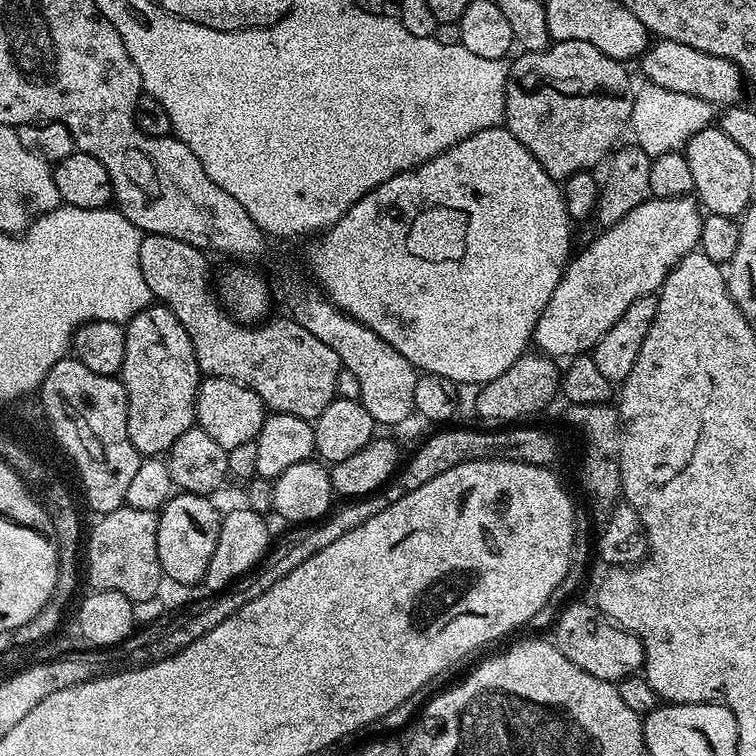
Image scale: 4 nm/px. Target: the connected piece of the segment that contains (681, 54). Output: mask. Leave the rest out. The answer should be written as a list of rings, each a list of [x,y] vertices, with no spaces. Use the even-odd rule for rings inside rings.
[[[657,39],[643,56],[638,65],[644,71],[644,80],[649,84],[657,84],[668,90],[678,90],[678,94],[694,94],[694,98],[702,98],[710,106],[732,106],[737,103],[736,95],[746,85],[745,77],[734,61],[706,54],[702,50],[694,50],[694,46],[686,46],[682,42]]]

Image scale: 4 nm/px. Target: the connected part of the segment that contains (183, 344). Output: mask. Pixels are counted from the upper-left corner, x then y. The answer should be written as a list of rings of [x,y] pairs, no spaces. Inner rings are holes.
[[[159,302],[134,314],[132,319],[127,321],[124,337],[126,354],[119,375],[122,377],[128,399],[126,434],[134,450],[138,450],[141,457],[160,458],[171,450],[174,442],[182,438],[182,434],[186,434],[186,430],[190,430],[197,423],[196,395],[200,389],[202,373],[196,361],[194,346],[190,342],[190,334],[186,334],[186,330],[180,325],[171,308]]]

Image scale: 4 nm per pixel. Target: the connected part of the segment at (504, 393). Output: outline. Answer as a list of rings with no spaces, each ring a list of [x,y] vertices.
[[[536,350],[525,351],[523,356],[520,356],[514,362],[514,366],[510,366],[510,370],[506,370],[506,374],[498,374],[498,378],[494,378],[489,384],[483,385],[479,389],[480,392],[476,396],[476,412],[484,420],[493,420],[496,426],[504,426],[509,422],[520,422],[523,416],[528,416],[531,412],[536,412],[539,408],[544,408],[552,400],[552,395],[557,395],[558,389],[562,384],[562,372],[558,367],[557,361],[551,356],[545,356]]]

